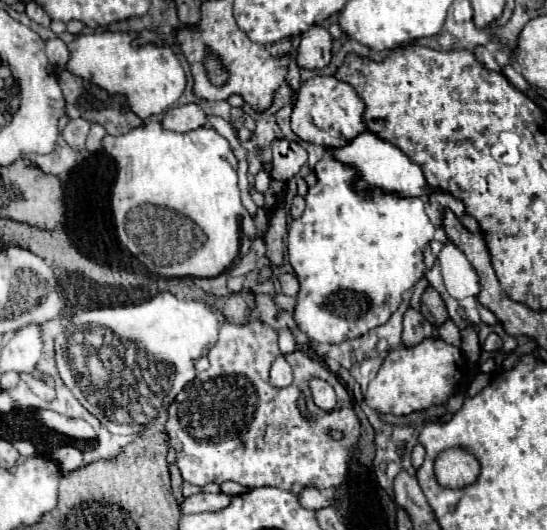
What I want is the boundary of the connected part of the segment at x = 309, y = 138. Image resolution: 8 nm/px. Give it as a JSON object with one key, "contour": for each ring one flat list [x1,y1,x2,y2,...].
{"contour":[[314,76,302,84,298,90,298,100,292,110,292,130,294,134,312,144,346,144,350,136,362,132,364,104,360,96,350,88,350,84,336,80,334,76]]}

